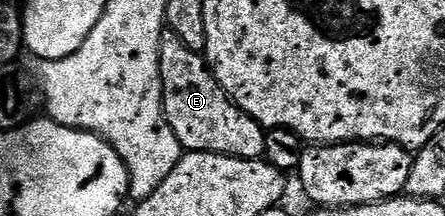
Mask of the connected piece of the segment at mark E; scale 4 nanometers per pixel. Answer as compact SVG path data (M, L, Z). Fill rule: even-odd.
M166 29L160 45L162 104L168 125L186 151L207 151L237 159L261 159L266 153L267 128L261 127L224 93L203 52L193 51L175 31Z

